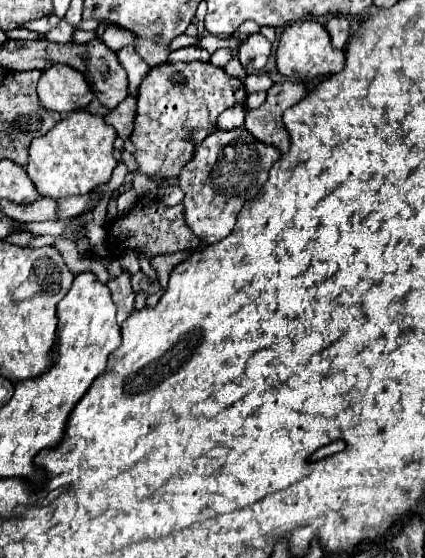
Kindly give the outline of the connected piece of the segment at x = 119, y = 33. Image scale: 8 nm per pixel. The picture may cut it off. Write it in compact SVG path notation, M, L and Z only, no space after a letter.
M107 24L107 28L102 35L102 41L106 46L110 46L114 52L120 50L122 46L136 46L136 36L130 31L116 25Z

